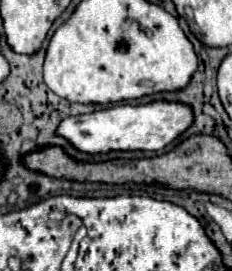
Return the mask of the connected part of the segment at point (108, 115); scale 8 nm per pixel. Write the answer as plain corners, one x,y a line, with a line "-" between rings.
152,101
146,105
116,105
90,115
68,117
60,123
58,135
66,137
84,153
108,151
160,151
192,125
192,107
176,101

